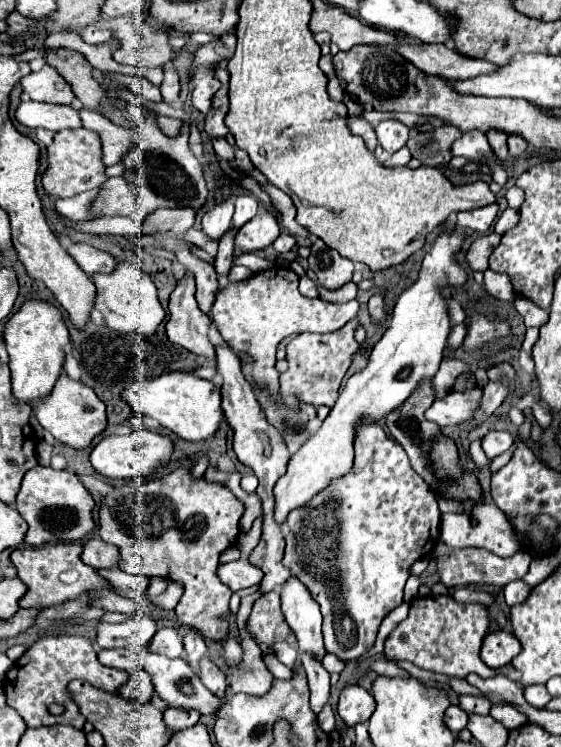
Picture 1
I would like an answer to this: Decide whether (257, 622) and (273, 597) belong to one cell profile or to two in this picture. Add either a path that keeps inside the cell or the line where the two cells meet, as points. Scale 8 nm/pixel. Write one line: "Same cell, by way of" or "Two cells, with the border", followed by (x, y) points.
Same cell, by way of (266, 616)

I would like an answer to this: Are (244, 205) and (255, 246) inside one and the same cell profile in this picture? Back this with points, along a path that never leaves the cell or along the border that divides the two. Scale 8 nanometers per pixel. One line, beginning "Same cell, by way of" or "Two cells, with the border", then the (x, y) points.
Two cells, with the border (237, 230), (239, 230), (239, 228), (242, 228), (247, 222), (249, 222), (251, 218), (254, 218), (257, 215), (257, 212), (259, 212), (261, 206)

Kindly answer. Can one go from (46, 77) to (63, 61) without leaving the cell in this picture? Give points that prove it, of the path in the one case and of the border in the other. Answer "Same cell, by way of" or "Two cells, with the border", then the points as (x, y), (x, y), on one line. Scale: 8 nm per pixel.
Two cells, with the border (46, 63), (56, 68), (71, 85), (78, 104)

